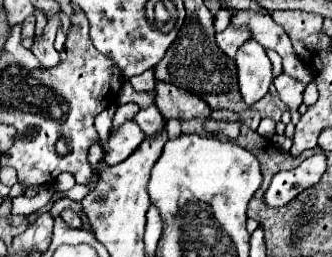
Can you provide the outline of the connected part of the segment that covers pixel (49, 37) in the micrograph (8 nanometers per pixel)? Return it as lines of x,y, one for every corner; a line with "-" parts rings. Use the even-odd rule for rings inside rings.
49,19
47,25
45,25
45,29
43,29
43,35
33,39
31,53
41,61
41,65
43,65
45,69
47,69
47,67
55,67
55,65
59,63
59,53
57,53
55,47
53,47
55,33
57,33
57,21

